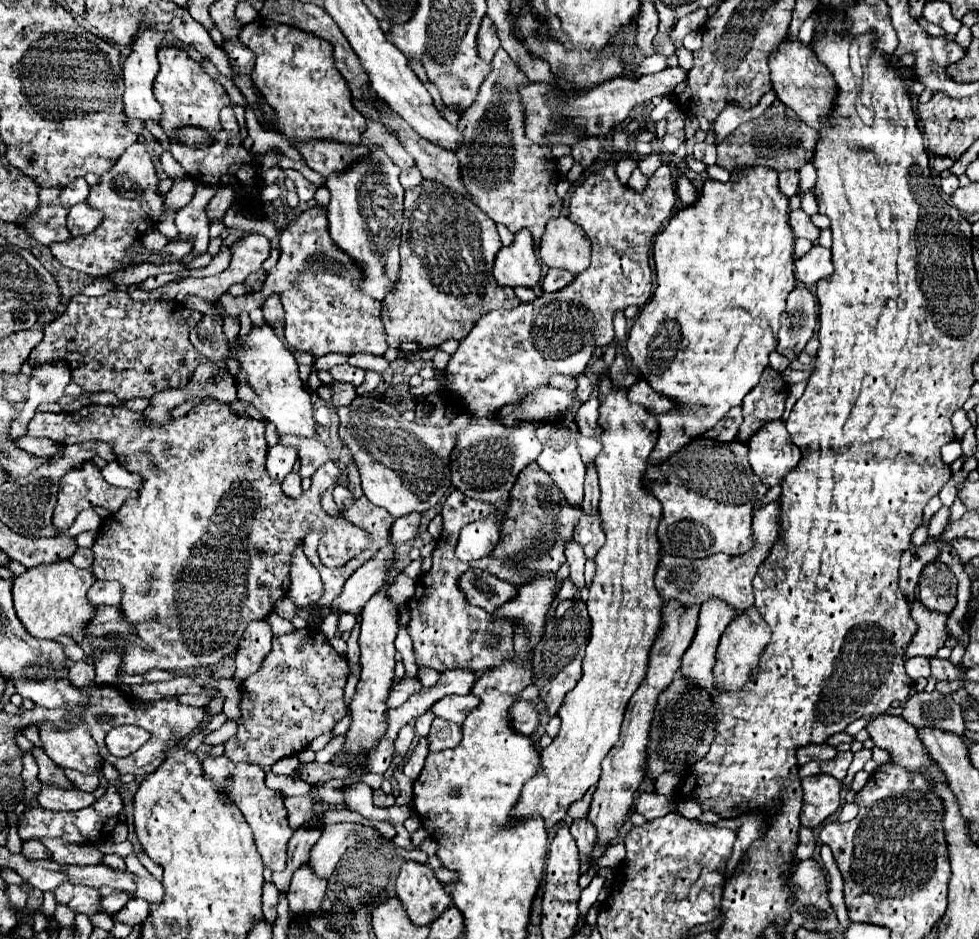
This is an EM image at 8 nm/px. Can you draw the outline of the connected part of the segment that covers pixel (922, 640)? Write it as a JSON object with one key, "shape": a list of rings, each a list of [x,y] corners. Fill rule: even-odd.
{"shape":[[[919,601],[911,605],[911,615],[919,623],[919,629],[913,635],[903,659],[911,659],[917,655],[923,655],[929,659],[935,657],[949,637],[945,631],[945,615],[927,611]]]}

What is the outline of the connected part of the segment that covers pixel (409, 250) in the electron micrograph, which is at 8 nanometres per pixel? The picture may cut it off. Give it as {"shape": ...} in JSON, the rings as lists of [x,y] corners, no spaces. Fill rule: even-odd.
{"shape":[[[423,181],[419,187],[415,187],[413,191],[407,191],[405,193],[405,221],[403,221],[403,231],[401,231],[401,277],[397,283],[391,283],[389,285],[389,295],[387,295],[387,303],[383,305],[381,309],[381,317],[383,317],[383,325],[385,325],[385,333],[387,333],[387,345],[391,349],[401,349],[405,353],[413,353],[413,347],[417,349],[429,349],[429,347],[439,347],[443,341],[447,339],[463,339],[469,335],[471,327],[489,311],[493,309],[499,309],[499,307],[505,307],[505,309],[513,309],[517,307],[521,301],[519,297],[515,295],[513,289],[509,287],[499,287],[495,283],[495,277],[491,275],[491,267],[493,267],[493,261],[495,261],[495,255],[497,251],[501,249],[501,239],[497,235],[497,227],[495,223],[483,213],[479,211],[479,207],[475,207],[475,203],[467,201],[465,197],[453,193],[451,189],[443,187],[441,183],[433,183],[433,181]]]}

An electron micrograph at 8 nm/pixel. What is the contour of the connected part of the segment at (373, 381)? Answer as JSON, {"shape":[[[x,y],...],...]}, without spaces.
{"shape":[[[367,371],[367,377],[365,377],[363,385],[355,387],[355,393],[357,393],[357,395],[367,395],[367,393],[371,393],[371,391],[379,385],[379,381],[381,381],[381,375],[379,375],[379,373]]]}

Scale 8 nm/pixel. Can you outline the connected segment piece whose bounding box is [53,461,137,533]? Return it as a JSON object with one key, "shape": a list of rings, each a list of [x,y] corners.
{"shape":[[[85,461],[79,469],[71,469],[61,477],[59,493],[57,493],[57,505],[53,511],[53,525],[59,533],[65,533],[81,511],[93,509],[93,507],[105,507],[109,513],[117,513],[127,497],[137,497],[137,491],[119,489],[119,487],[109,485],[107,481],[103,481],[99,467],[93,461]]]}

